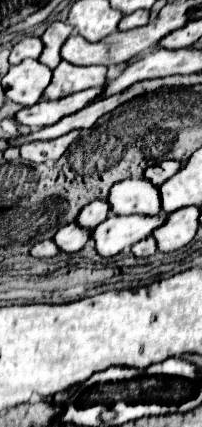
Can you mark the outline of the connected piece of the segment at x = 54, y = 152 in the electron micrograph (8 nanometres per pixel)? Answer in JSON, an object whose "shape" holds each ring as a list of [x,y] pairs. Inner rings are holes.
{"shape":[[[72,130],[60,138],[50,140],[50,142],[32,142],[26,146],[20,146],[20,156],[22,156],[22,160],[28,160],[28,162],[58,160],[68,150],[68,146],[74,142],[76,136],[78,136],[78,132]]]}

